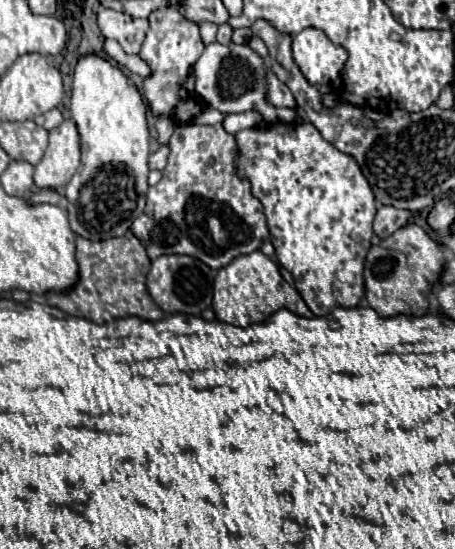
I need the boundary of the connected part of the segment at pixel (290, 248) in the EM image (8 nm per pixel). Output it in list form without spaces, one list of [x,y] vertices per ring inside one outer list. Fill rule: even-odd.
[[[277,124],[241,130],[237,136],[237,174],[251,180],[251,192],[261,200],[279,262],[293,274],[295,288],[315,316],[325,316],[337,306],[355,308],[365,296],[363,262],[371,248],[375,196],[357,160],[323,140],[313,124]]]

